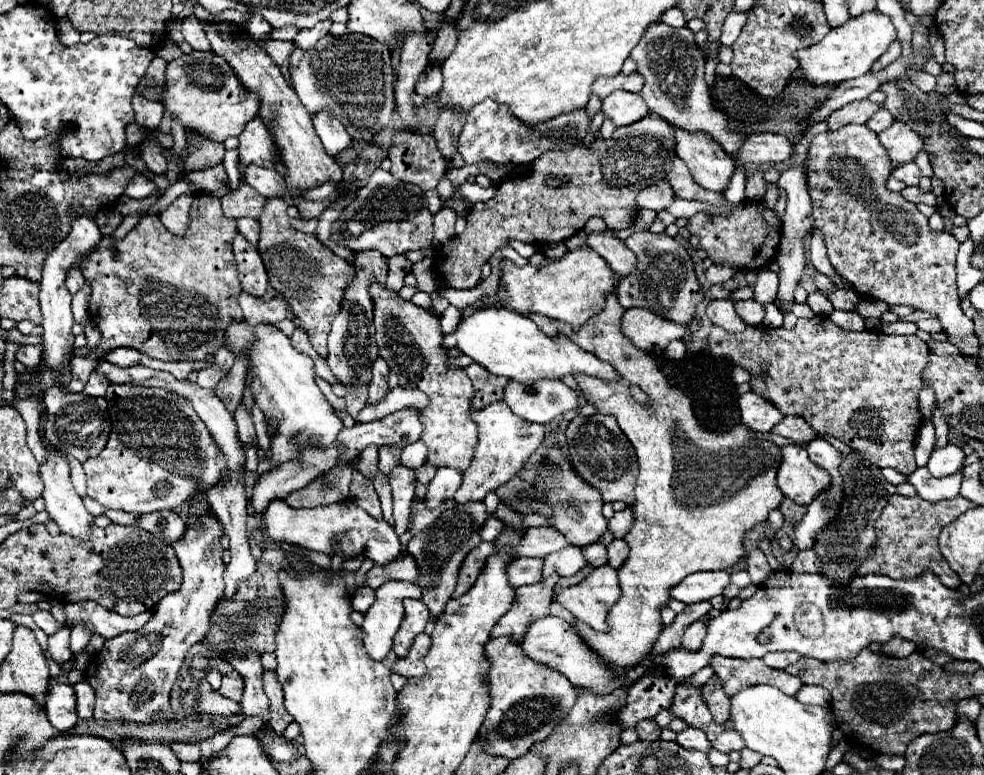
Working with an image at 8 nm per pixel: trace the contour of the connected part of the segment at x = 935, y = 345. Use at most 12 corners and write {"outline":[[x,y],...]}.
{"outline":[[935,341],[927,345],[935,355],[957,355],[951,341]]}

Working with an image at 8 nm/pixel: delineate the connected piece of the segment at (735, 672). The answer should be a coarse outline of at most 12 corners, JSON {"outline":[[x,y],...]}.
{"outline":[[715,657],[711,667],[729,697],[773,685],[791,697],[797,677],[759,659]]}

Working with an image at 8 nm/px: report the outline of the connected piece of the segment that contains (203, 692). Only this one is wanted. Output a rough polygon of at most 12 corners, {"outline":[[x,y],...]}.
{"outline":[[199,683],[199,713],[235,715],[241,705]]}

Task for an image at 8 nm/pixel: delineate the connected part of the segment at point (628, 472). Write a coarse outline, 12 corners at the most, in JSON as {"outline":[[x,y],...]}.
{"outline":[[577,415],[571,461],[603,503],[635,501],[637,455],[611,415]]}

